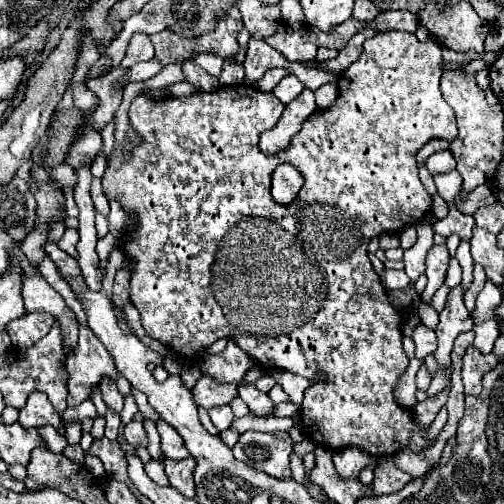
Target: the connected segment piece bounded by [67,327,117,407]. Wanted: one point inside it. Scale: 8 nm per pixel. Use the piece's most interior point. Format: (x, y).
(90, 363)

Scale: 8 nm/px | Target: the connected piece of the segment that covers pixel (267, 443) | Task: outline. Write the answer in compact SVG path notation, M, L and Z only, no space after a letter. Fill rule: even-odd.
M247 431L233 447L237 461L247 463L253 469L265 471L271 477L291 477L289 453L293 441L287 433L255 433Z

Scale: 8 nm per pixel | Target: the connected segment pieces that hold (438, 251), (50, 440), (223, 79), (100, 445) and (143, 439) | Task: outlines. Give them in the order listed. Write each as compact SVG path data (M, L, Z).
M433 245L427 253L427 269L425 269L425 275L429 279L421 299L425 303L429 303L435 295L435 291L443 285L445 281L445 273L447 273L447 267L449 267L449 251L445 245Z
M51 425L41 427L41 429L39 429L39 435L45 439L47 447L49 447L53 453L61 453L61 451L67 447L67 437L61 435L57 429L53 429Z
M231 55L231 59L225 59L223 71L219 75L219 83L221 85L239 85L239 83L243 83L243 77L245 77L243 63L239 63L235 59L235 55Z
M107 437L95 439L91 449L85 455L97 455L103 461L105 471L107 471L109 477L131 485L131 479L127 475L127 461L125 461L123 449L121 449L121 445L117 441L111 441Z
M133 419L125 425L125 439L133 447L147 447L147 435L143 435L143 433L145 433L143 423L137 419Z

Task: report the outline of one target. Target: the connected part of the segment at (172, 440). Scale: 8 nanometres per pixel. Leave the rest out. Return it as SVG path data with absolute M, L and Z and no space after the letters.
M159 419L157 421L157 431L161 435L161 451L163 451L165 457L169 457L169 459L189 457L189 451L183 443L183 437L179 437L179 433L169 423L163 423L163 419Z

